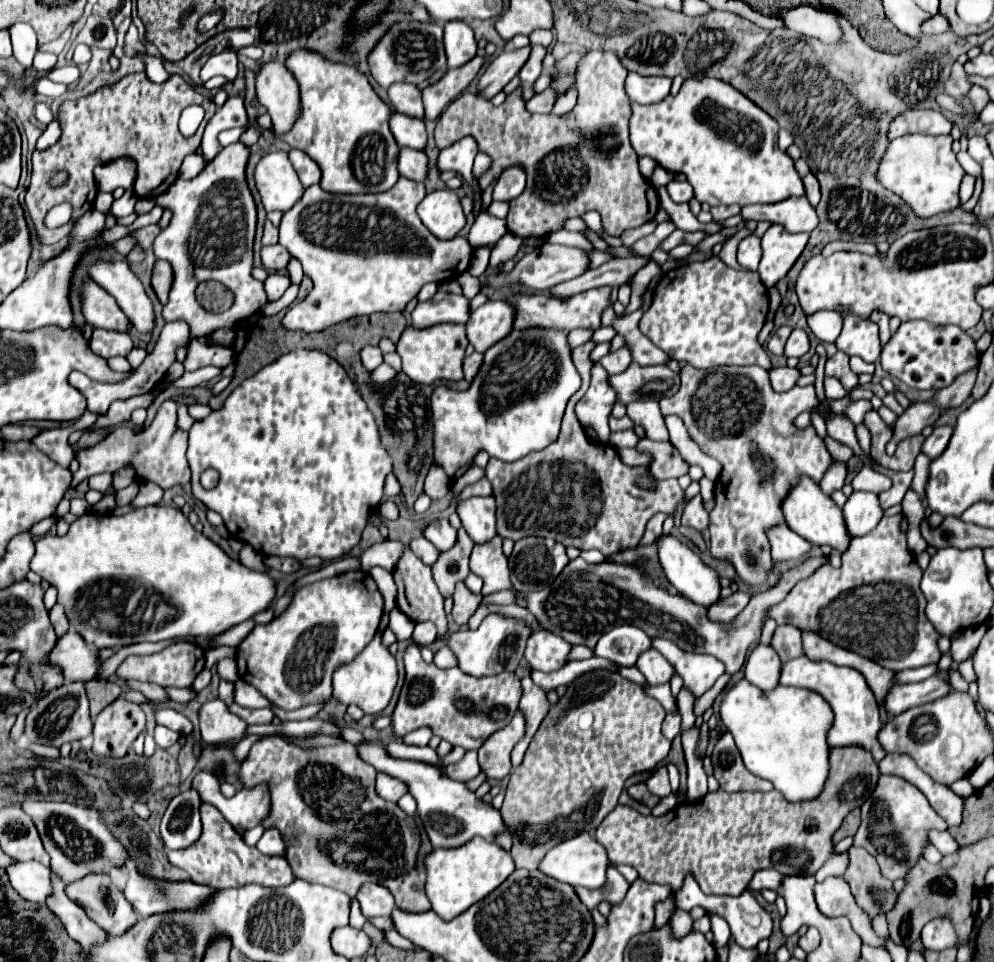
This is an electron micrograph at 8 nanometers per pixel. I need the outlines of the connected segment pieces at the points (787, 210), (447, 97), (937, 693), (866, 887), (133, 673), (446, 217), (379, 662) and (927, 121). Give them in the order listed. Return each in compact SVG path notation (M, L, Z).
M805 196L803 198L789 198L781 204L745 206L741 210L741 216L743 216L743 222L769 220L773 224L787 226L789 232L813 232L813 228L819 222L815 208L809 204L809 200Z
M475 56L467 64L449 70L437 84L427 86L423 90L423 104L425 104L425 118L427 120L437 120L441 112L467 90L467 86L473 82L481 66L485 64L483 58Z
M943 674L931 676L929 680L917 682L917 684L897 684L889 690L887 696L887 710L891 714L901 714L913 706L921 706L927 702L935 702L951 692L951 684L945 680Z
M863 848L849 850L845 880L851 886L859 908L869 918L875 918L877 914L887 912L893 908L893 904L897 904L899 892L895 892L893 882L881 874L875 858Z
M179 642L163 652L151 654L151 656L127 656L121 666L117 668L117 678L119 680L139 680L139 682L153 682L163 688L191 688L193 680L197 674L205 668L205 650L197 644L191 642Z
M437 190L423 198L417 208L421 222L441 240L451 240L465 226L465 214L459 196L453 190Z
M378 629L371 644L355 656L349 664L343 664L335 674L333 674L333 698L345 706L357 704L365 714L377 714L381 712L395 690L397 684L397 664L393 654L381 644L381 637L384 630Z
M907 110L893 118L887 130L887 138L895 140L903 134L949 134L951 122L945 114L937 110Z

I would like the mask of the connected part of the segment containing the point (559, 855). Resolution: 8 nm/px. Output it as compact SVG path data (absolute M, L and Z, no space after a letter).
M587 832L581 836L575 836L573 840L565 840L561 842L557 848L551 848L545 856L545 860L541 862L541 872L545 872L547 876L559 880L559 882L567 882L571 886L585 886L585 888L603 888L607 882L607 868L611 866L607 850Z

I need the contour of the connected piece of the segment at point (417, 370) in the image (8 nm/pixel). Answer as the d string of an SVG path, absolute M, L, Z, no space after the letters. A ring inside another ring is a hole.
M437 324L425 330L415 330L409 326L397 342L397 354L403 360L403 372L419 384L433 384L439 380L459 382L463 380L463 360L467 344L469 342L465 334L465 324Z

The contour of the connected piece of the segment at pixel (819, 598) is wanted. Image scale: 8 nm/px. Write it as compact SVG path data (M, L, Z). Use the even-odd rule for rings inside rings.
M897 514L891 518L883 516L875 532L863 538L853 538L853 544L843 554L841 568L831 568L829 564L823 564L821 568L817 568L809 578L797 582L783 602L771 606L763 622L775 620L779 626L791 624L799 630L815 632L823 636L825 640L833 642L835 646L857 652L891 670L921 668L921 666L939 662L941 650L937 642L941 634L925 616L925 596L919 588L921 568L907 546L907 534L903 532L901 522L903 522L903 514Z

